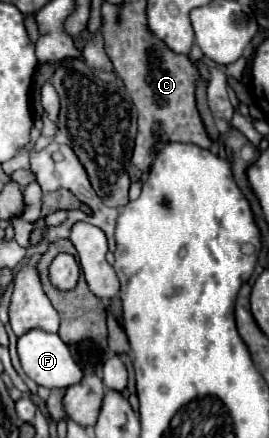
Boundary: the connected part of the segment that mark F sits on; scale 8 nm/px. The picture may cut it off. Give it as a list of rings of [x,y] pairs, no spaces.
[[[33,329],[27,335],[19,337],[17,353],[19,353],[21,367],[27,373],[27,377],[31,377],[37,385],[43,385],[47,389],[65,389],[65,387],[77,385],[83,379],[83,371],[73,361],[69,347],[59,339],[59,335]]]

